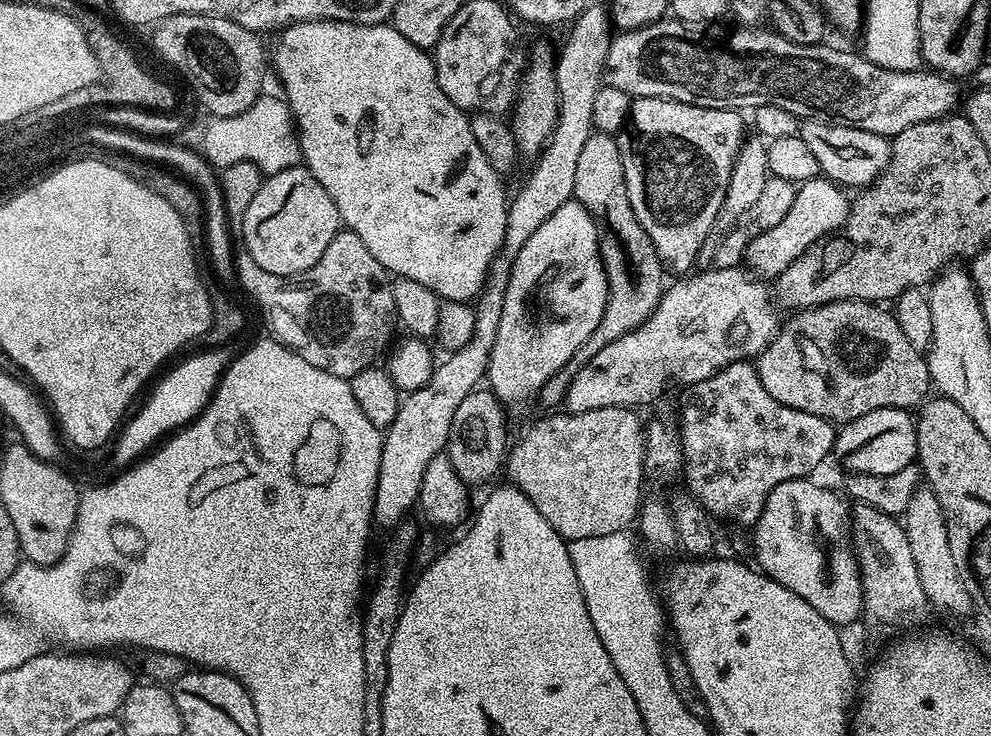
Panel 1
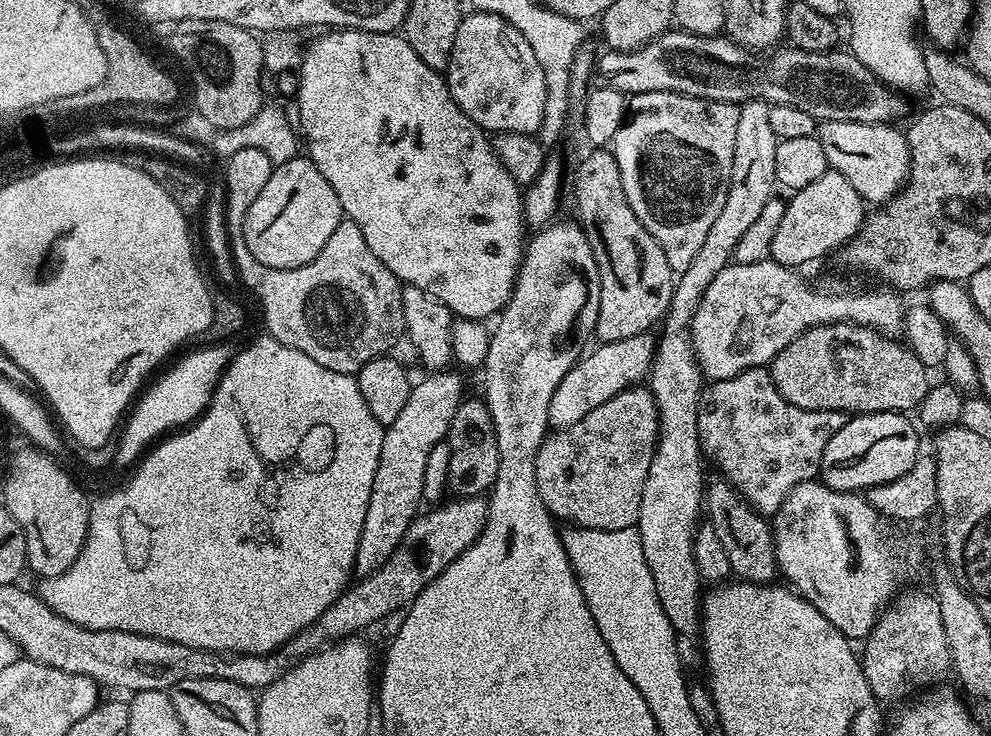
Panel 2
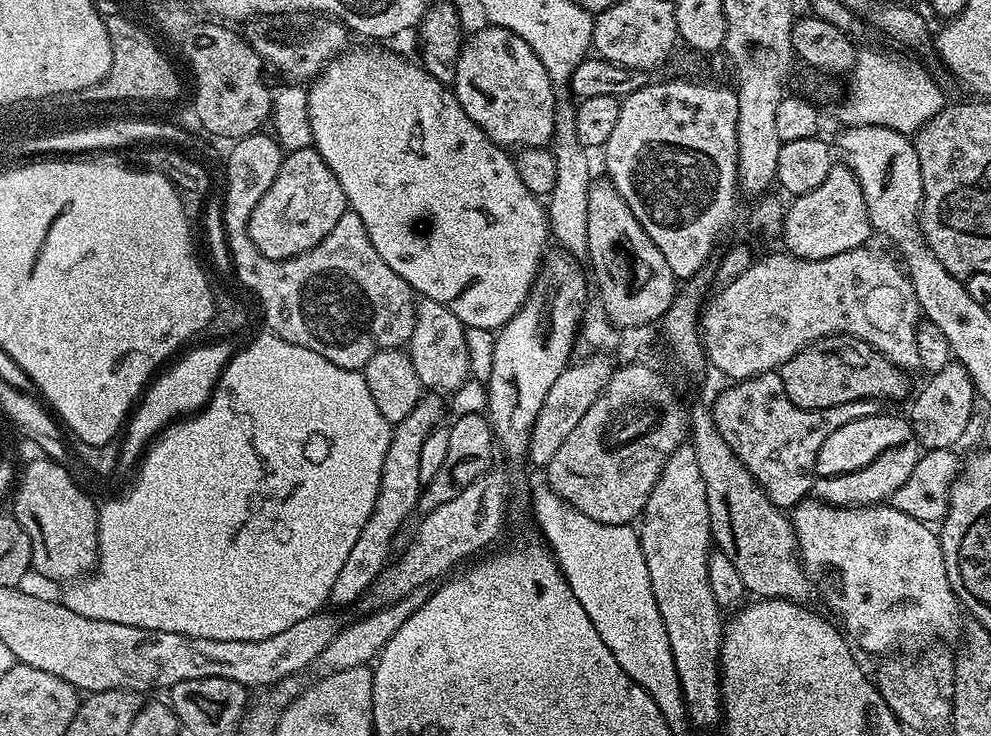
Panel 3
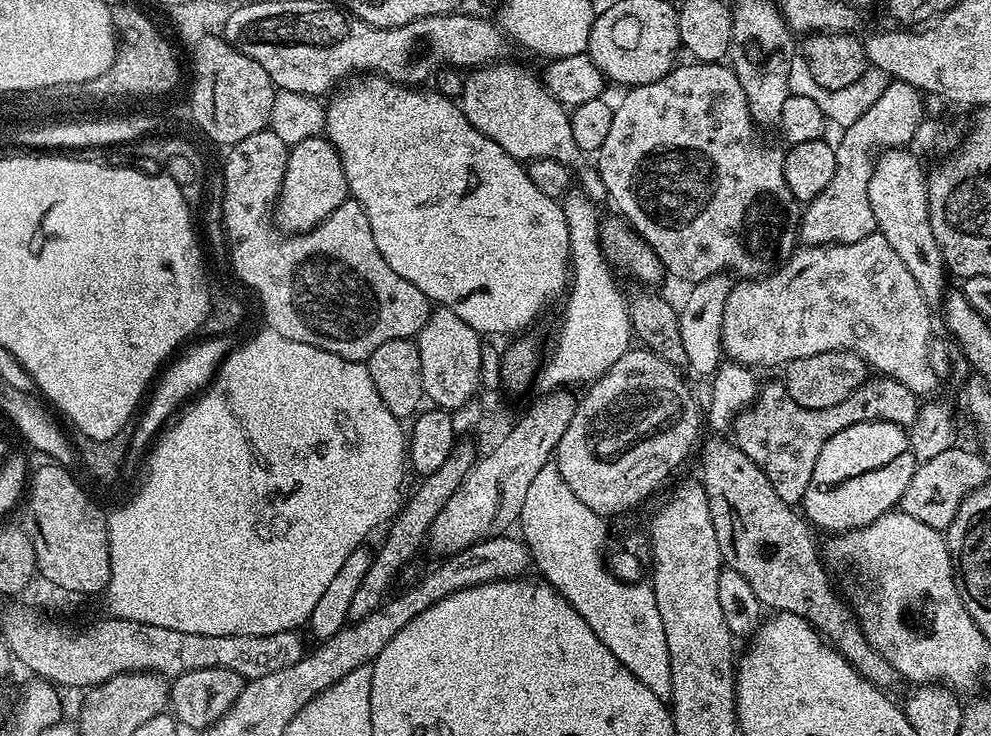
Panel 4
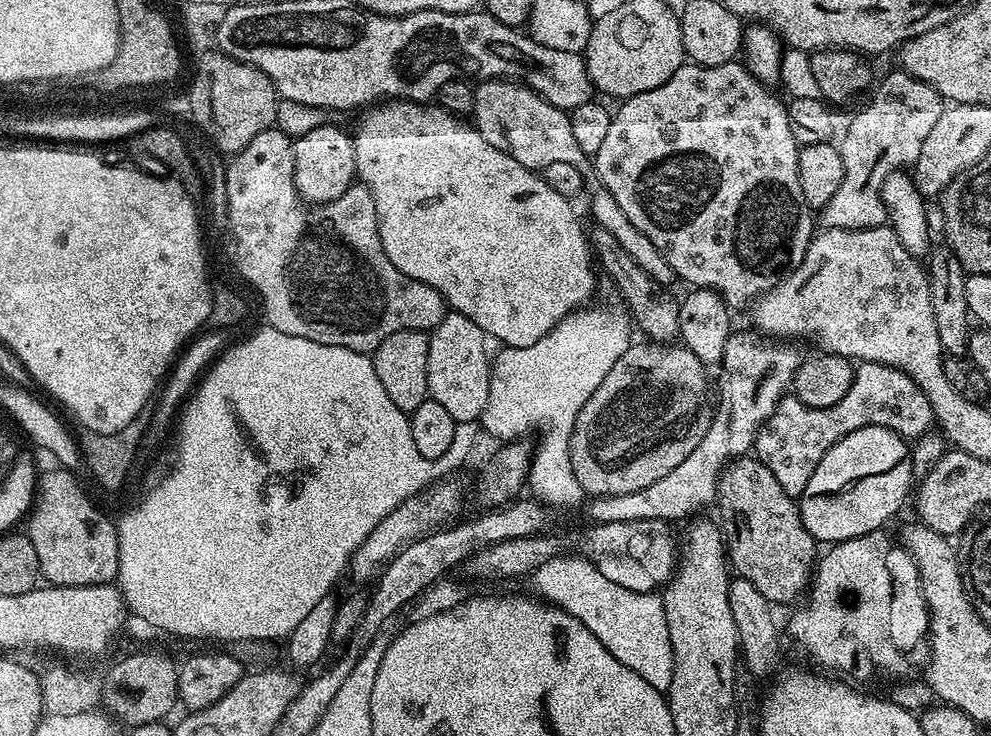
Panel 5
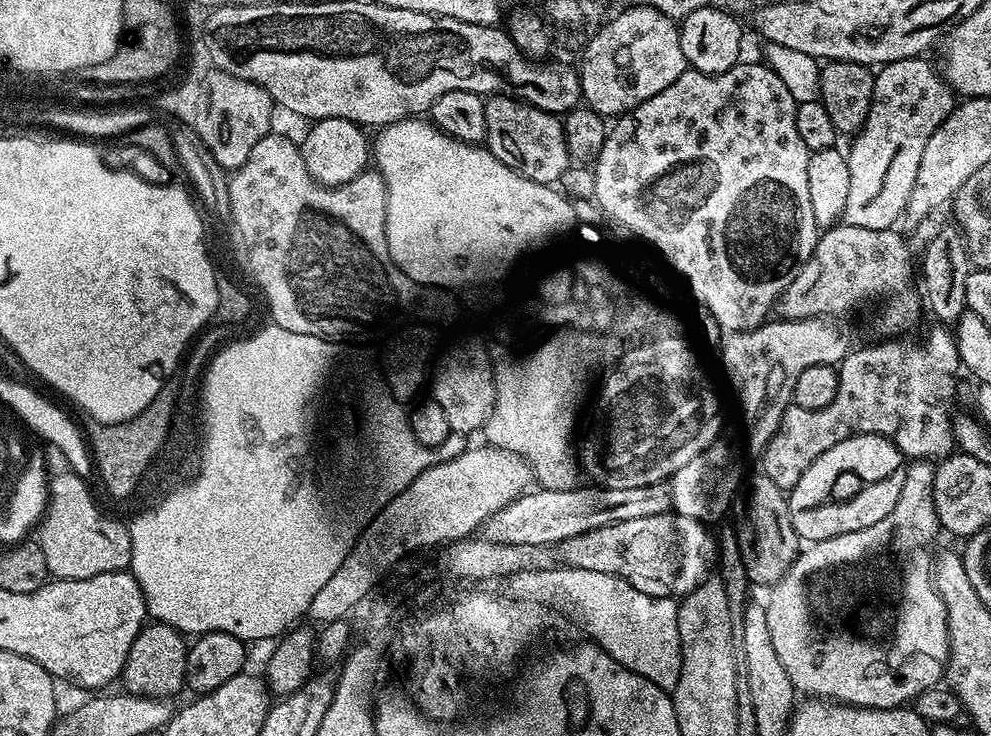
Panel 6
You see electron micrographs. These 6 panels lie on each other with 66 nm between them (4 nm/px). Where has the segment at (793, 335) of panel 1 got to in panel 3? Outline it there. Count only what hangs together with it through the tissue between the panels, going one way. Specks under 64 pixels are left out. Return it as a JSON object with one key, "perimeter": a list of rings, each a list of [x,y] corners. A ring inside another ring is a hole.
{"perimeter":[[[826,336],[823,340],[817,340],[801,352],[796,352],[794,358],[780,365],[778,371],[790,402],[803,408],[819,410],[855,400],[887,402],[909,395],[909,373],[874,350],[874,346],[853,336]]]}

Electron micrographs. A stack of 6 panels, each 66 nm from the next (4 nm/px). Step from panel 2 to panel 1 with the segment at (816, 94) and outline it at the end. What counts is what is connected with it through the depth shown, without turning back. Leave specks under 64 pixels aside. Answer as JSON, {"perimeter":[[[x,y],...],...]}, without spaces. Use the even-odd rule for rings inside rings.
{"perimeter":[[[665,18],[613,35],[604,67],[606,83],[633,98],[666,98],[707,108],[754,110],[763,104],[782,106],[782,110],[790,110],[790,114],[800,117],[801,121],[821,120],[889,138],[902,134],[906,126],[941,120],[955,113],[962,100],[962,92],[960,96],[960,88],[956,85],[959,83],[938,72],[886,70],[862,54],[856,53],[855,56],[852,52],[831,48],[828,42],[802,46],[782,38],[775,30],[764,29],[764,26],[720,26],[716,22],[691,24],[685,20]]]}

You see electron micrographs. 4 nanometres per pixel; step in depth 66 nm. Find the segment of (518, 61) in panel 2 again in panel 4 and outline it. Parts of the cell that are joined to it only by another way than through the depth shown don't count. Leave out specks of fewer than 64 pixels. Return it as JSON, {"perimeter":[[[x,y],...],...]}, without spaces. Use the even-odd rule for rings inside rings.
{"perimeter":[[[493,62],[473,68],[465,75],[464,92],[459,96],[466,118],[486,138],[498,142],[506,154],[521,162],[554,158],[567,164],[578,177],[579,187],[594,202],[609,199],[606,182],[602,182],[600,169],[584,164],[586,154],[570,134],[570,112],[548,92],[543,79],[527,72],[520,64]]]}

